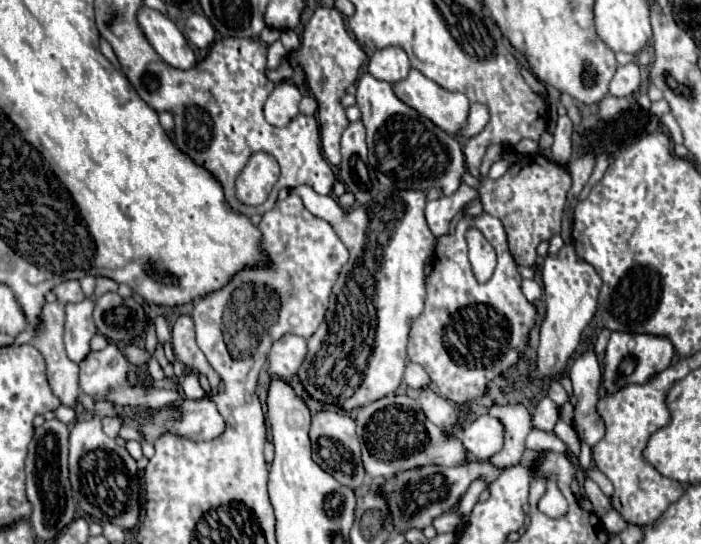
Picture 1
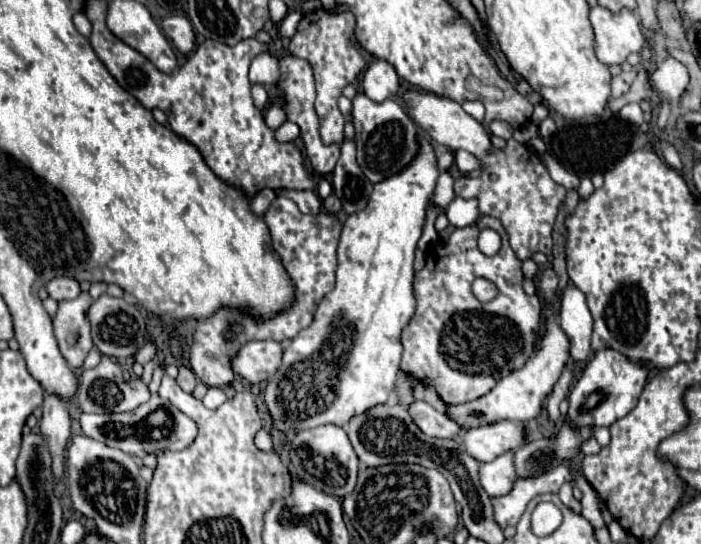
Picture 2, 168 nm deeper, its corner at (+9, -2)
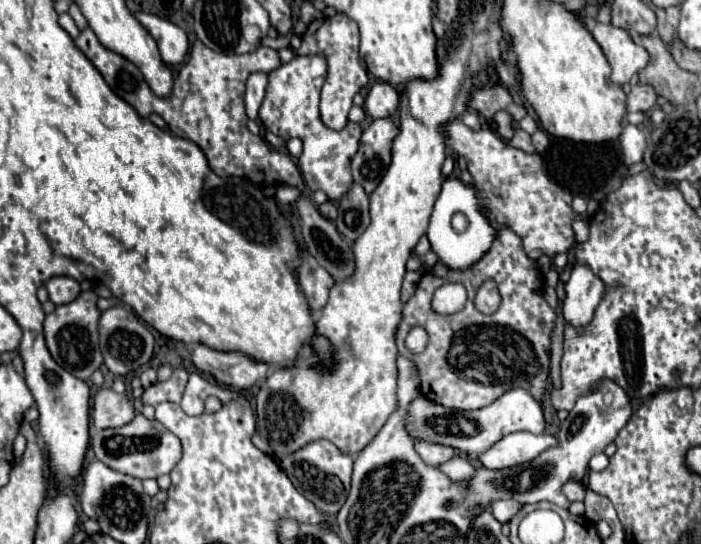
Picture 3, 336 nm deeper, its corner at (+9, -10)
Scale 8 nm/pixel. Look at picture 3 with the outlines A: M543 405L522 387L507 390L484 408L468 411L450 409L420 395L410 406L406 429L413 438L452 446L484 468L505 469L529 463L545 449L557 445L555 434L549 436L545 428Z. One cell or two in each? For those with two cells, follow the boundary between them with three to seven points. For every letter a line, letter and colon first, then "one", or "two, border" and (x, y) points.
A: two, border (547, 431), (538, 434), (528, 430), (507, 433), (495, 441), (476, 459)

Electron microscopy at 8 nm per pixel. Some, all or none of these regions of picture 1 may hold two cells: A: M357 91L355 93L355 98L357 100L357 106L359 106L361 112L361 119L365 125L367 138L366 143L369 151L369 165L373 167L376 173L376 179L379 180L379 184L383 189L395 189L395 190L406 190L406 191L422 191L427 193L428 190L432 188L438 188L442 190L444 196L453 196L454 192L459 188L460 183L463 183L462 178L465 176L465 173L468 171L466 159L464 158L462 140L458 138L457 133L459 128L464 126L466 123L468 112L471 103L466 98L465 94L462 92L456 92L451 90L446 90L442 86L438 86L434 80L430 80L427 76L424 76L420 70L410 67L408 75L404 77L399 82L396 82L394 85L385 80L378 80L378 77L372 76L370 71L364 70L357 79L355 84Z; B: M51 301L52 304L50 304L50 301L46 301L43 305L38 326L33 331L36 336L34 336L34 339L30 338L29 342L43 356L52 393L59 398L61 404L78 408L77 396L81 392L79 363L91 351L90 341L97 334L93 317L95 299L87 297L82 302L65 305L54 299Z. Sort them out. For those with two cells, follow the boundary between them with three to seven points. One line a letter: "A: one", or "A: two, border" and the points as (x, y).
A: two, border (393, 85), (393, 91), (405, 103), (425, 115), (445, 131), (456, 135)
B: two, border (65, 305), (62, 323), (63, 346), (65, 353), (78, 363)

